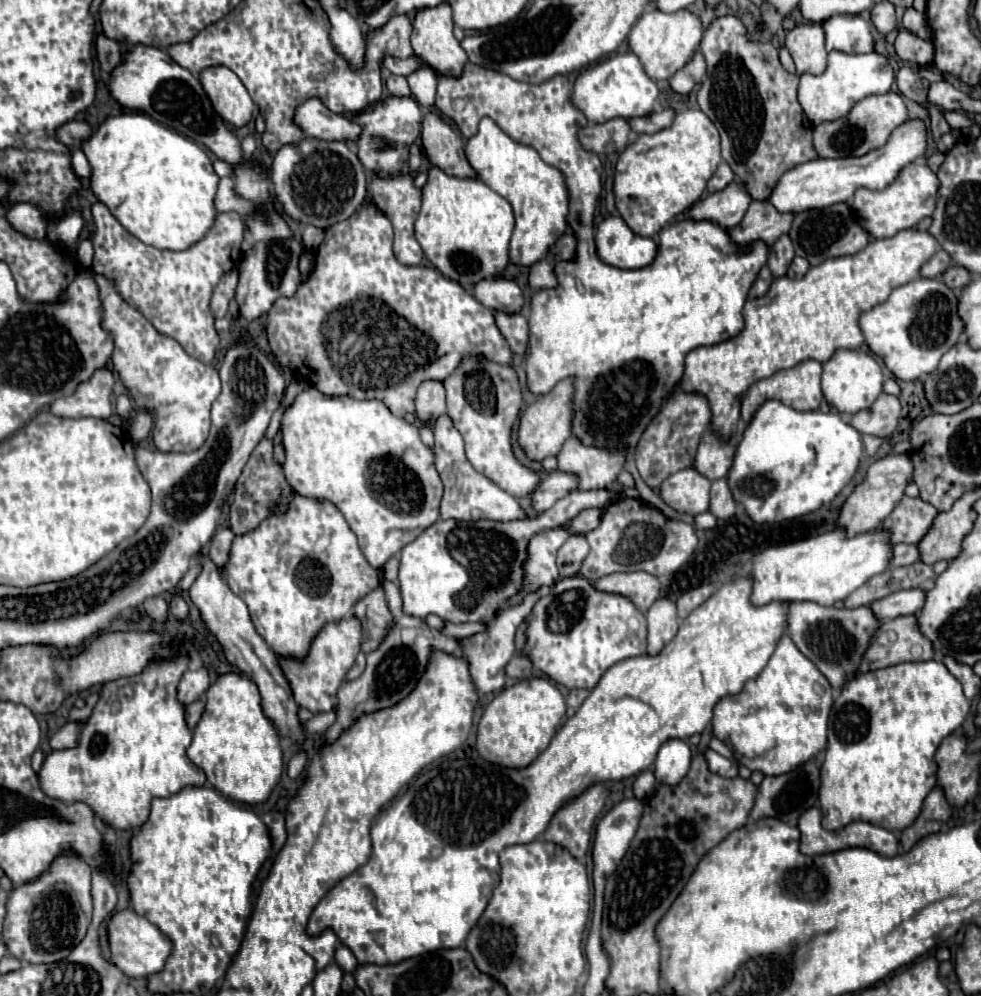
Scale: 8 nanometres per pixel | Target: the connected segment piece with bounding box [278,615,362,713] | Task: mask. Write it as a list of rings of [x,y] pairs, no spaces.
[[[352,615],[346,621],[326,623],[312,639],[312,645],[304,659],[278,657],[278,665],[282,667],[282,673],[290,683],[296,703],[312,713],[332,711],[332,707],[336,705],[336,691],[342,685],[346,671],[354,665],[354,659],[360,651],[360,643],[362,643],[362,627],[360,621]]]

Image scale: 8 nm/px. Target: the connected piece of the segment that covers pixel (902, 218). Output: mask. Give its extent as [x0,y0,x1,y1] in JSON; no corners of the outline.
[852,163,938,239]

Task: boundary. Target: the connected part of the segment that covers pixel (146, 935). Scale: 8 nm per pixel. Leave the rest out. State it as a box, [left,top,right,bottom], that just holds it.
[108,909,170,979]

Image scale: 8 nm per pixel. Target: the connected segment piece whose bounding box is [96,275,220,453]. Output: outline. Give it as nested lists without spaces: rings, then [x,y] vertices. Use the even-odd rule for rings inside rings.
[[[96,275],[100,299],[104,307],[104,327],[114,339],[113,370],[128,387],[140,409],[156,413],[152,441],[164,453],[196,451],[208,437],[210,429],[210,393],[212,403],[220,395],[220,377],[212,365],[190,357],[174,339],[160,335],[142,315],[120,299],[112,283]],[[212,385],[212,387],[210,387]]]

